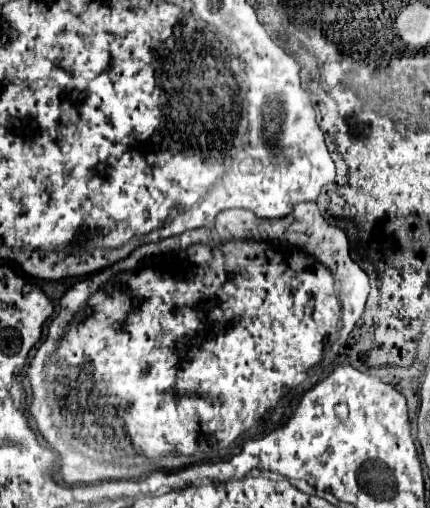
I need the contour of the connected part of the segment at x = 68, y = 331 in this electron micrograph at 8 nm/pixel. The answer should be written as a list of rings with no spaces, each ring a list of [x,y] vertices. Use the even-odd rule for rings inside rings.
[[[324,194],[319,195],[317,206],[314,202],[304,202],[296,206],[288,218],[278,218],[276,222],[264,222],[264,218],[256,218],[248,210],[224,210],[216,216],[213,228],[195,228],[176,236],[180,236],[179,249],[182,250],[148,256],[132,270],[124,270],[118,262],[110,266],[108,272],[96,272],[74,284],[70,292],[62,296],[60,314],[50,324],[48,338],[60,342],[56,354],[48,358],[48,352],[40,346],[30,364],[28,378],[34,390],[30,412],[46,442],[58,450],[62,458],[60,474],[66,484],[76,484],[76,480],[80,480],[78,484],[94,484],[98,480],[148,476],[150,472],[142,470],[156,462],[156,458],[224,450],[238,440],[240,434],[244,440],[260,438],[284,422],[292,400],[332,370],[338,352],[330,352],[330,344],[338,338],[340,308],[344,338],[364,312],[370,284],[366,272],[350,258],[348,244],[349,237],[351,251],[352,244],[360,247],[360,230],[350,218],[324,218]],[[260,238],[286,240],[292,246],[282,242],[256,242]],[[214,239],[219,240],[218,244],[205,244]],[[332,276],[336,278],[336,292]],[[44,380],[48,382],[50,412],[46,412]],[[100,426],[120,430],[100,430]]]

